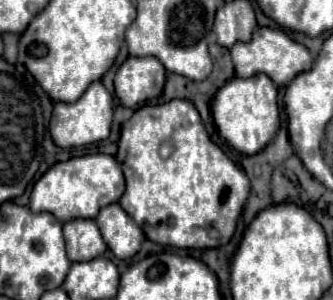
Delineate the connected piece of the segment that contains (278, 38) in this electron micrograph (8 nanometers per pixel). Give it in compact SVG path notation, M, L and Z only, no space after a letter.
M257 27L251 41L247 41L247 43L239 41L229 51L231 51L231 59L233 59L233 65L235 65L237 77L251 77L251 75L257 75L257 73L265 73L273 79L275 85L289 83L297 73L309 71L311 63L313 63L313 57L307 51L305 45L291 39L285 31L271 29L271 27Z

